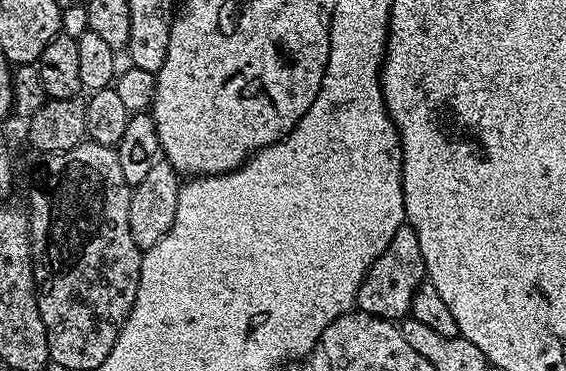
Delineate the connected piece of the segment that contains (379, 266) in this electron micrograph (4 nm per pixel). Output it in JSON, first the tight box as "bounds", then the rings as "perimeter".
{"bounds":[355,223,425,323],"perimeter":[[[405,223],[393,235],[387,250],[367,268],[367,274],[355,296],[358,312],[399,323],[410,314],[415,289],[424,284],[424,281],[425,270],[421,259],[421,247],[411,226]]]}

